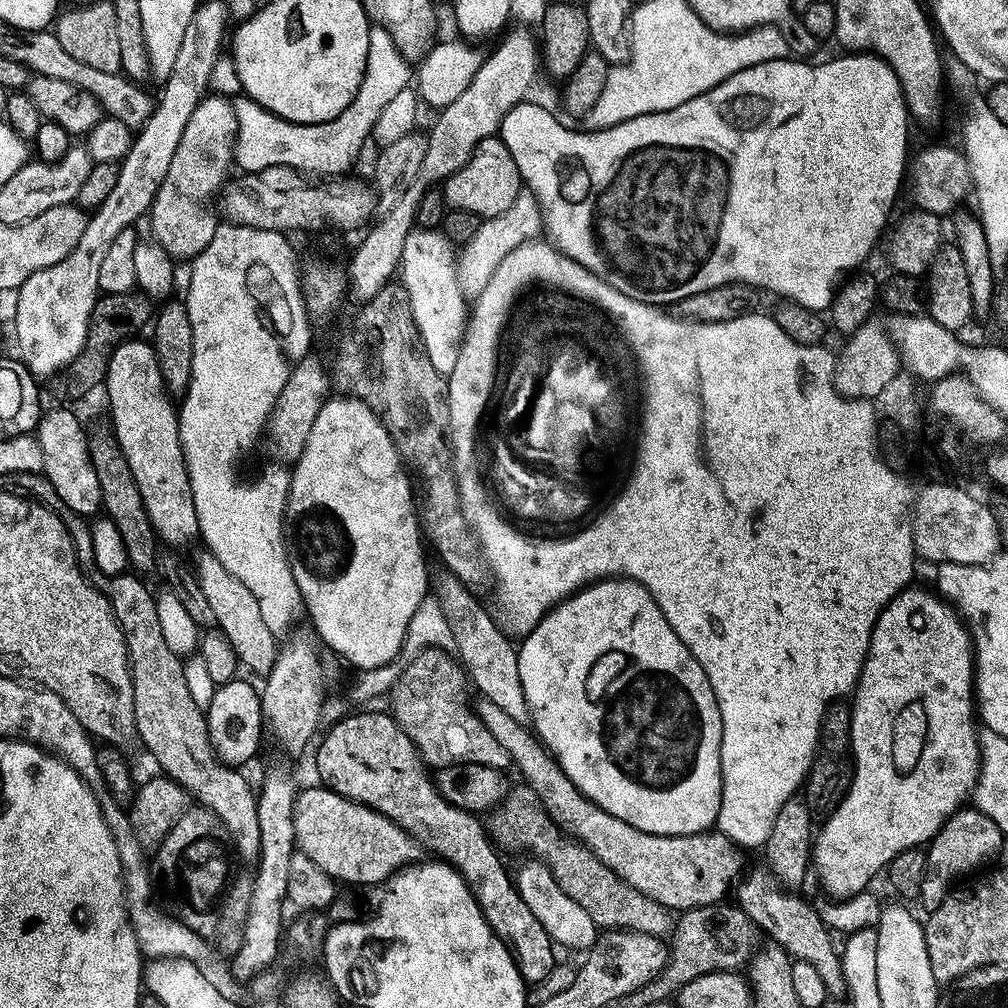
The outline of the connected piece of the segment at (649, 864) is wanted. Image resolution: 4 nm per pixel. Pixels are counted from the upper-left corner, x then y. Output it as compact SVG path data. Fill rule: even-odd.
M479 699L476 705L476 713L494 740L502 746L509 761L514 762L521 776L523 783L534 790L536 797L542 802L543 808L550 814L551 820L565 833L575 837L581 844L584 844L622 882L632 884L638 894L646 894L654 902L658 902L669 910L683 910L685 908L697 908L707 904L718 904L725 899L724 896L733 891L738 877L741 875L740 868L741 849L733 843L728 836L723 836L719 830L707 832L696 832L692 836L659 836L638 830L630 826L630 822L622 822L622 818L614 818L614 814L608 814L592 800L586 799L576 786L570 782L568 776L560 768L560 764L553 759L552 755L540 743L539 737L525 724L515 722L510 714L504 713L498 706L486 699Z

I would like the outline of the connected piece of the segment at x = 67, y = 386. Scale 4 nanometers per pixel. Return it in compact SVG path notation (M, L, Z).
M139 291L109 292L101 295L93 306L93 312L89 318L88 336L85 338L85 346L79 354L59 373L56 388L65 392L70 398L84 395L86 390L92 389L98 383L104 382L104 376L108 373L108 363L112 357L112 351L123 340L135 337L139 328L147 329L154 320L154 301L152 297L141 294Z

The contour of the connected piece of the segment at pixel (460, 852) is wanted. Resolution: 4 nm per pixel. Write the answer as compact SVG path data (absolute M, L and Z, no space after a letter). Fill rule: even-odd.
M387 711L356 712L353 716L344 716L324 736L320 749L316 752L316 768L325 785L339 796L352 800L355 804L364 804L375 812L381 812L390 818L408 836L412 837L421 849L434 852L443 863L452 865L456 873L464 879L472 896L478 902L486 922L494 930L499 940L508 945L512 961L518 966L520 977L525 985L531 986L542 982L546 974L558 963L557 949L551 937L543 929L542 923L535 918L533 911L522 900L515 879L508 876L508 868L500 861L501 853L494 847L494 841L481 817L475 812L467 812L442 798L436 789L435 779L430 775L429 765L414 746L414 742L398 726L398 722Z

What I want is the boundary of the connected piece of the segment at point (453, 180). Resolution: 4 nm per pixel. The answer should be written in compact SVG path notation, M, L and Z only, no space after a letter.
M488 136L478 146L466 162L466 166L458 169L453 176L443 181L442 191L449 209L469 211L481 218L497 216L507 210L514 198L522 191L522 181L518 174L518 166L514 166L514 158L510 158L510 150L496 136Z

